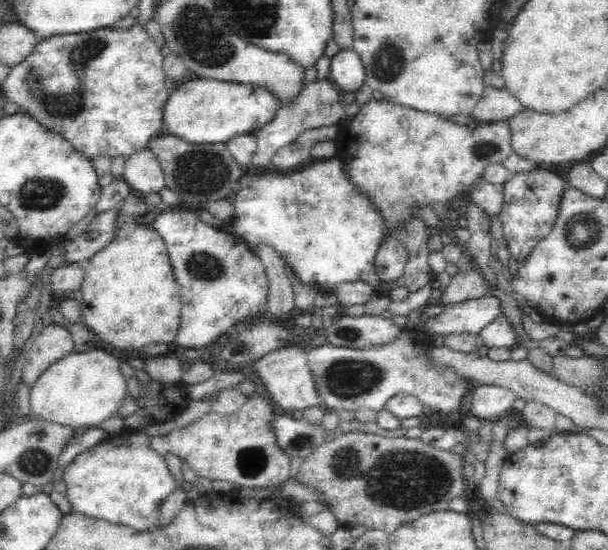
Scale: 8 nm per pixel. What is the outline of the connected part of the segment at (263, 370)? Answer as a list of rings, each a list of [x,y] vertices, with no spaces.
[[[301,344],[276,348],[249,366],[253,373],[259,376],[272,400],[283,410],[298,415],[309,408],[327,409],[326,401],[320,396],[315,386],[315,379],[313,379],[313,373],[307,362],[306,348]]]

